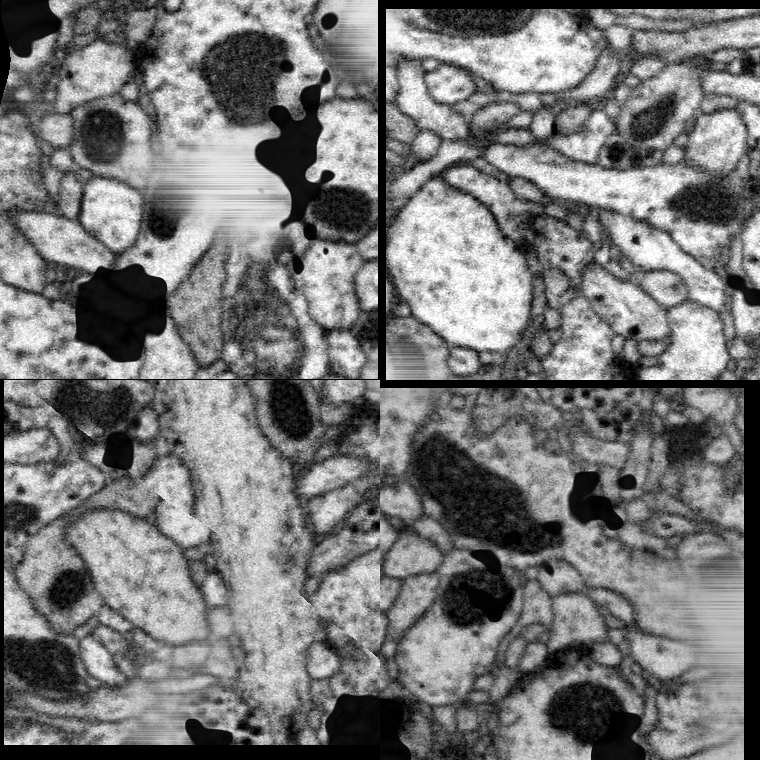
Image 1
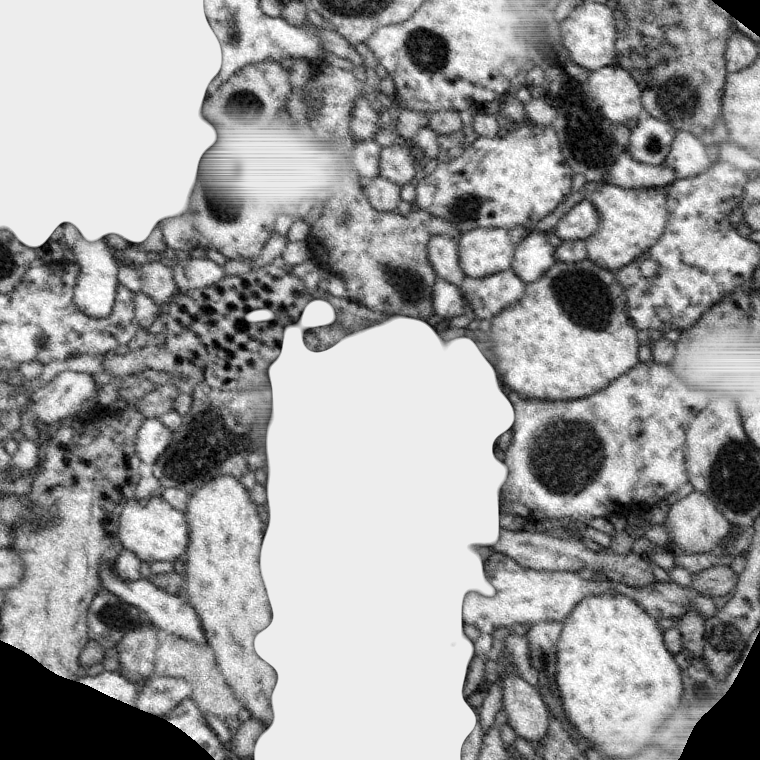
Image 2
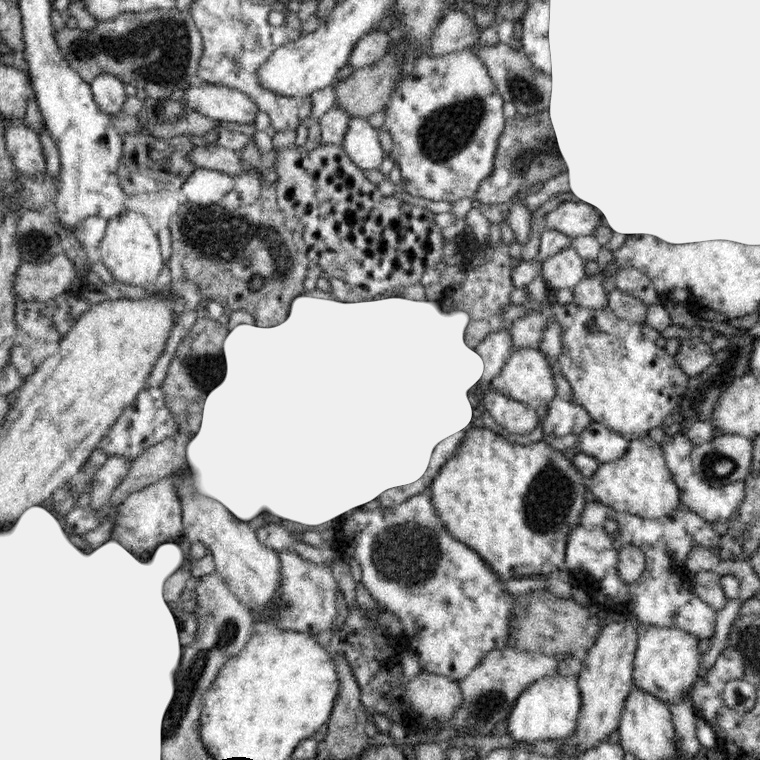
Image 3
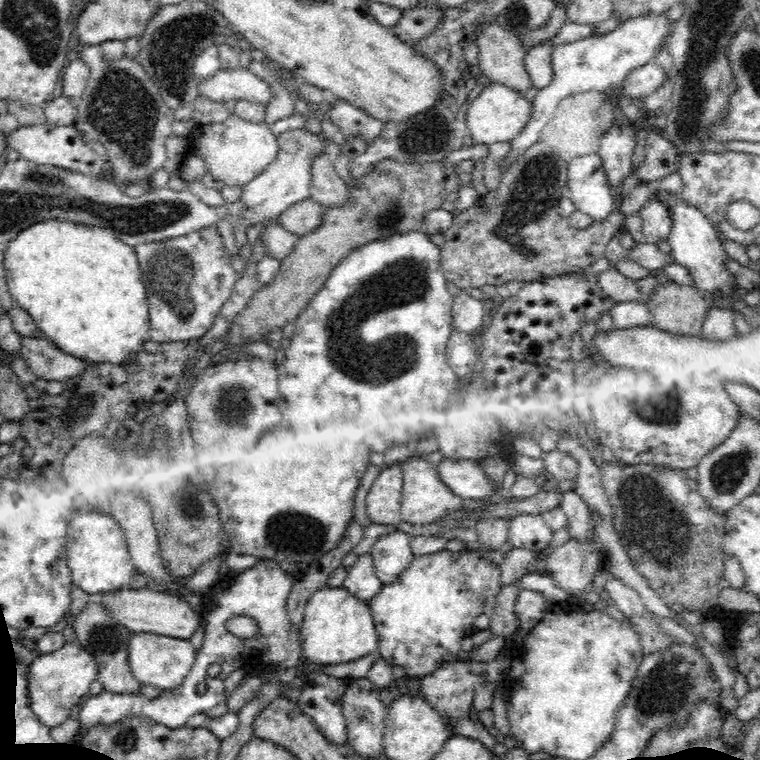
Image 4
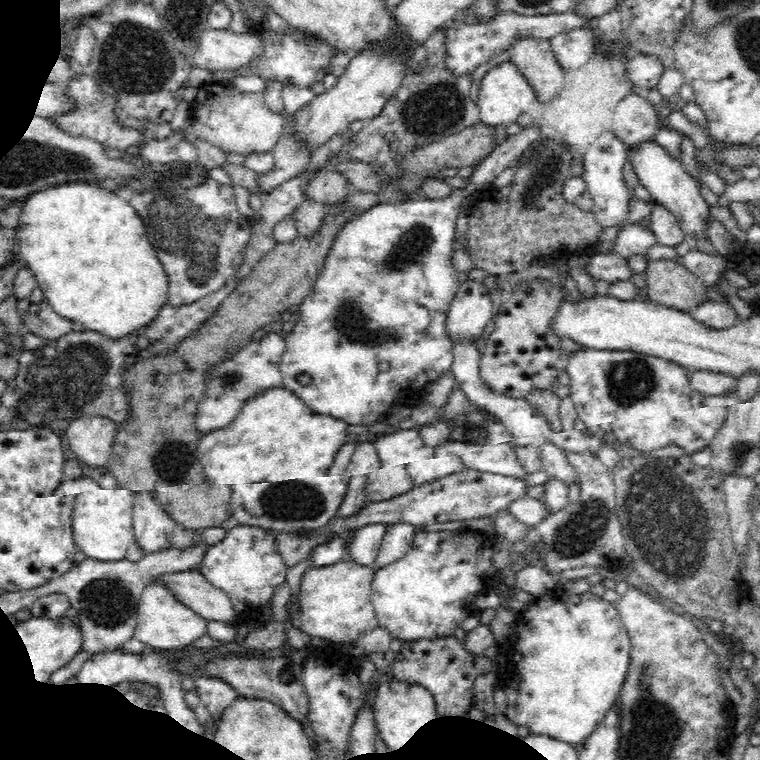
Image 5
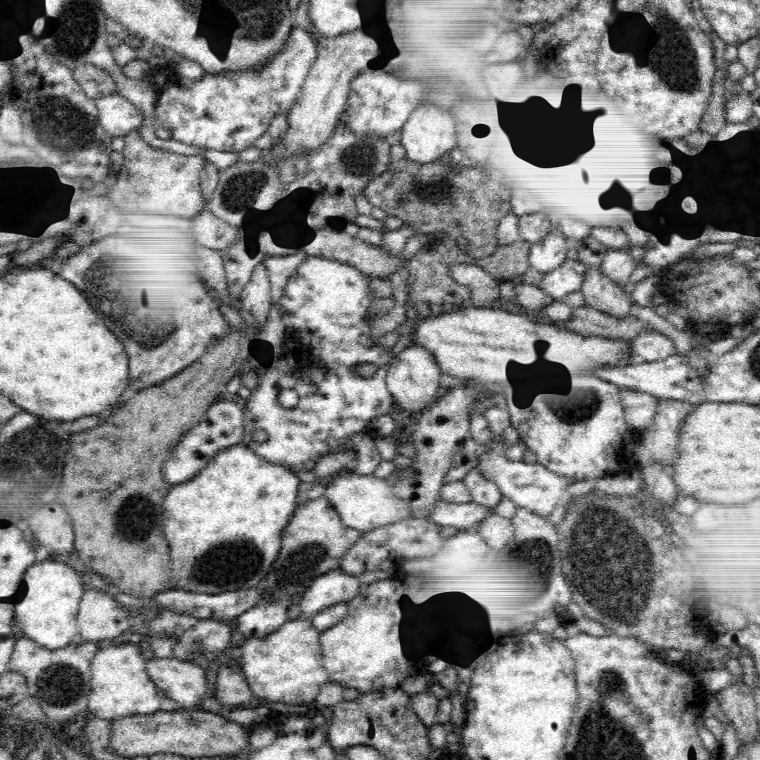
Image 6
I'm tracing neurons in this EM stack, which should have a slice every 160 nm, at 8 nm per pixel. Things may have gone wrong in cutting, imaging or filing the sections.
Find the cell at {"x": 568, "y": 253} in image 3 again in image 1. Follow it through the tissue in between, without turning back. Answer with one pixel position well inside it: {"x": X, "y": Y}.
{"x": 575, "y": 616}

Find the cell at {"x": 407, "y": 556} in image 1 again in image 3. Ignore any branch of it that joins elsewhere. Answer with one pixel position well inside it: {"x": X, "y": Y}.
{"x": 511, "y": 414}

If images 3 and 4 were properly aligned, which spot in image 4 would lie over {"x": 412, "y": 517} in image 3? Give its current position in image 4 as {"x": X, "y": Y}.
{"x": 266, "y": 408}

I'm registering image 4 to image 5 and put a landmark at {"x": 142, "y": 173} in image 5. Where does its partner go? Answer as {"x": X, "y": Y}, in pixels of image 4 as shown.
{"x": 131, "y": 211}

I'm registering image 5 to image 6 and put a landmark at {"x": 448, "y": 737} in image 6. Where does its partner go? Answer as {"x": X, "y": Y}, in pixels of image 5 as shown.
{"x": 490, "y": 692}

